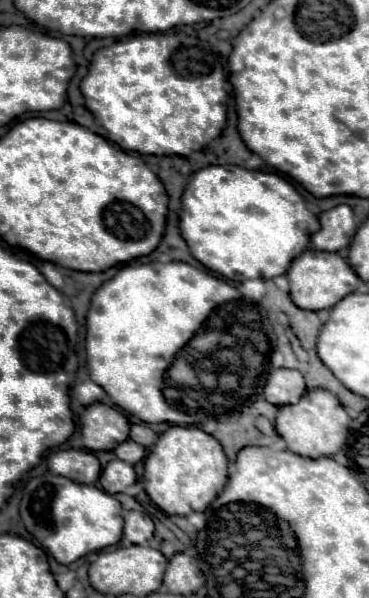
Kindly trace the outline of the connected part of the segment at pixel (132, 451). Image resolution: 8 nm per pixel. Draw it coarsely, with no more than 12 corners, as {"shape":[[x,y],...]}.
{"shape":[[124,441],[114,455],[126,463],[138,463],[146,451],[134,441]]}

